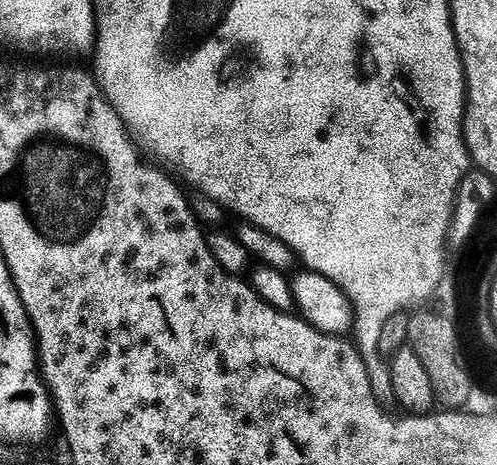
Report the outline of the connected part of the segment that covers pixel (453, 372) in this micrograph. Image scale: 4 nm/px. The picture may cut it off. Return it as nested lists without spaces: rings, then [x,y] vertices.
[[[433,309],[421,310],[408,318],[408,340],[413,344],[421,363],[428,371],[436,406],[440,410],[458,411],[466,406],[464,404],[473,391],[475,379],[469,372],[470,361],[465,359],[465,350],[459,348],[459,335],[451,317]]]

